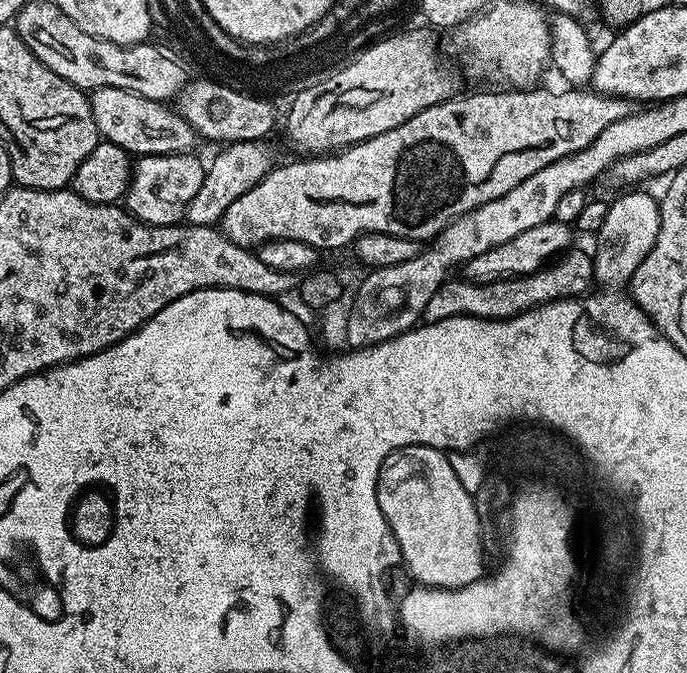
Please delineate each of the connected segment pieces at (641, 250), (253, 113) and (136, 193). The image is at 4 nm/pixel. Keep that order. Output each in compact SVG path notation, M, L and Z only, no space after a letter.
M628 190L615 197L616 201L608 204L608 213L602 222L598 239L600 245L596 248L596 272L600 276L608 276L611 272L625 272L631 274L638 270L638 266L648 257L650 250L656 244L660 233L660 206L657 197L651 196L648 190Z
M203 84L184 97L184 121L195 130L197 137L213 140L216 146L227 146L238 142L263 141L276 124L276 112L269 101L257 103L245 96L238 96L227 89L216 89L215 85Z
M196 154L139 157L132 170L132 183L128 186L127 211L144 224L154 224L158 228L180 224L185 219L189 202L202 186L205 171L205 165L200 165Z

